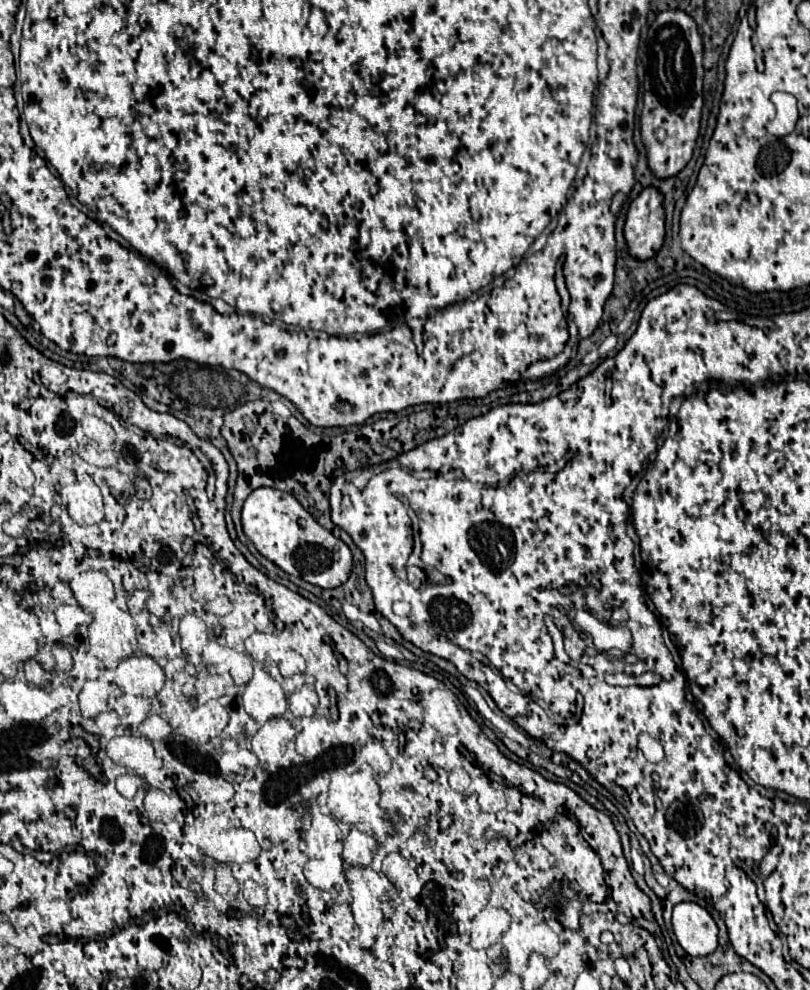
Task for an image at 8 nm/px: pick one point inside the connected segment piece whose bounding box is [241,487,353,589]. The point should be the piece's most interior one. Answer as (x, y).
(271, 518)

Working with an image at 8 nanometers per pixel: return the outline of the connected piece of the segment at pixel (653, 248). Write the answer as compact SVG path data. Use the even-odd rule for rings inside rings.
M647 187L629 207L625 221L625 241L629 255L635 259L651 259L663 245L665 215L663 195L655 187Z

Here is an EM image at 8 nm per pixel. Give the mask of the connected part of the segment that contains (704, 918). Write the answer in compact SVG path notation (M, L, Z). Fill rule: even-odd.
M697 903L675 905L673 931L679 945L692 957L707 956L719 945L718 927L713 917Z

